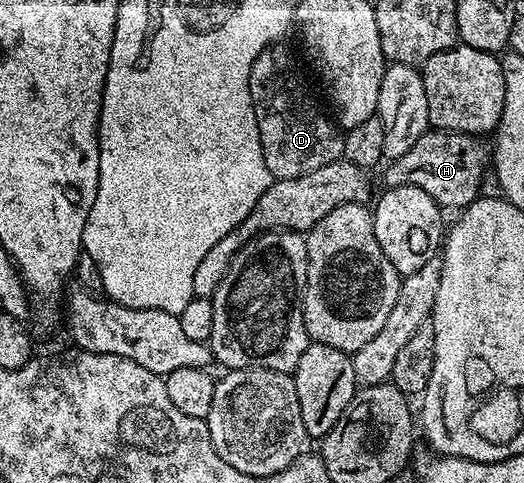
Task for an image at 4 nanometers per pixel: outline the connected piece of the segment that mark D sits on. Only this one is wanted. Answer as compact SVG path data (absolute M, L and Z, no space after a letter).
M277 43L261 51L251 68L248 86L255 107L263 159L275 180L297 178L343 158L345 141L335 122L320 111L298 71L292 53Z

